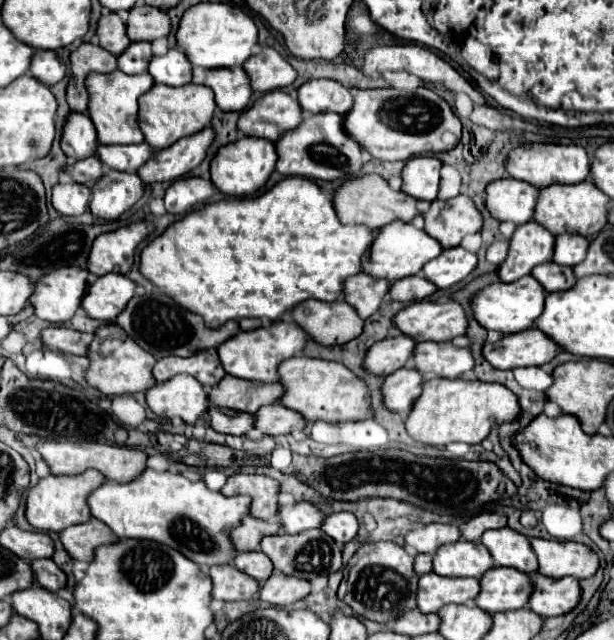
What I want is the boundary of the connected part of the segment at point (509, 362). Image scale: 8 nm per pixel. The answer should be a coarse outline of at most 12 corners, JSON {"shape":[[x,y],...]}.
{"shape":[[539,329],[485,343],[497,369],[539,367],[559,347]]}

